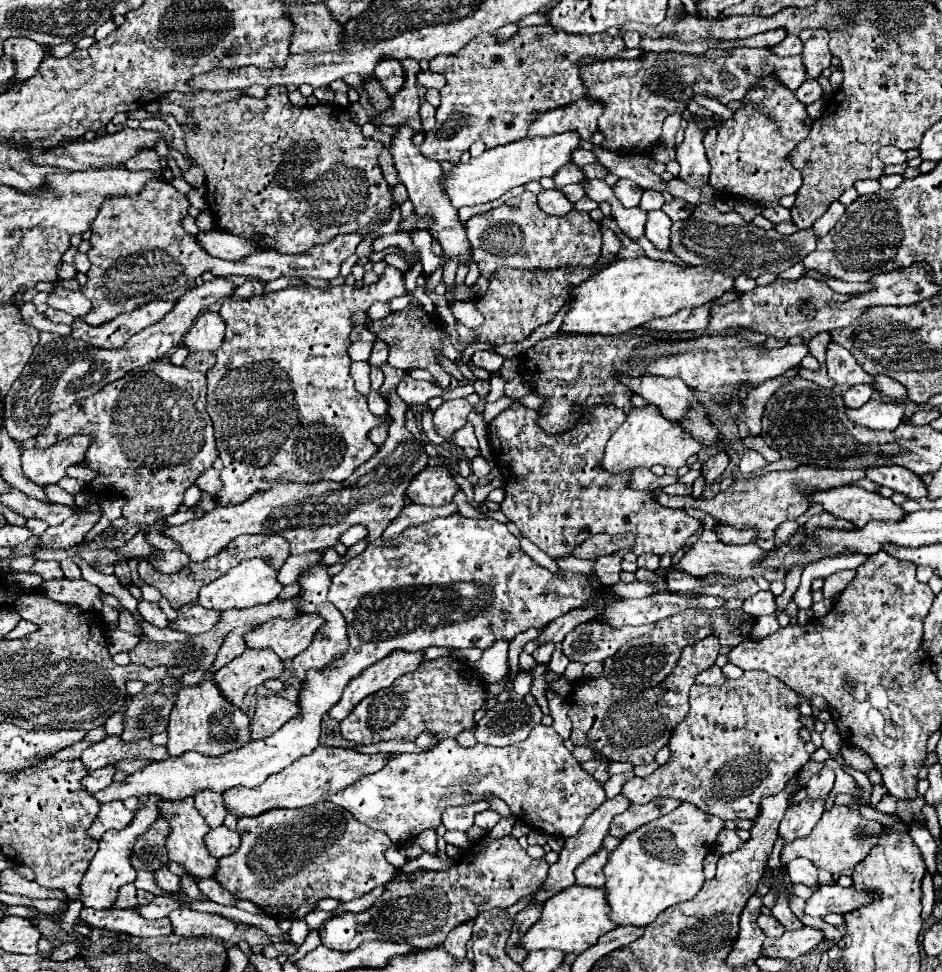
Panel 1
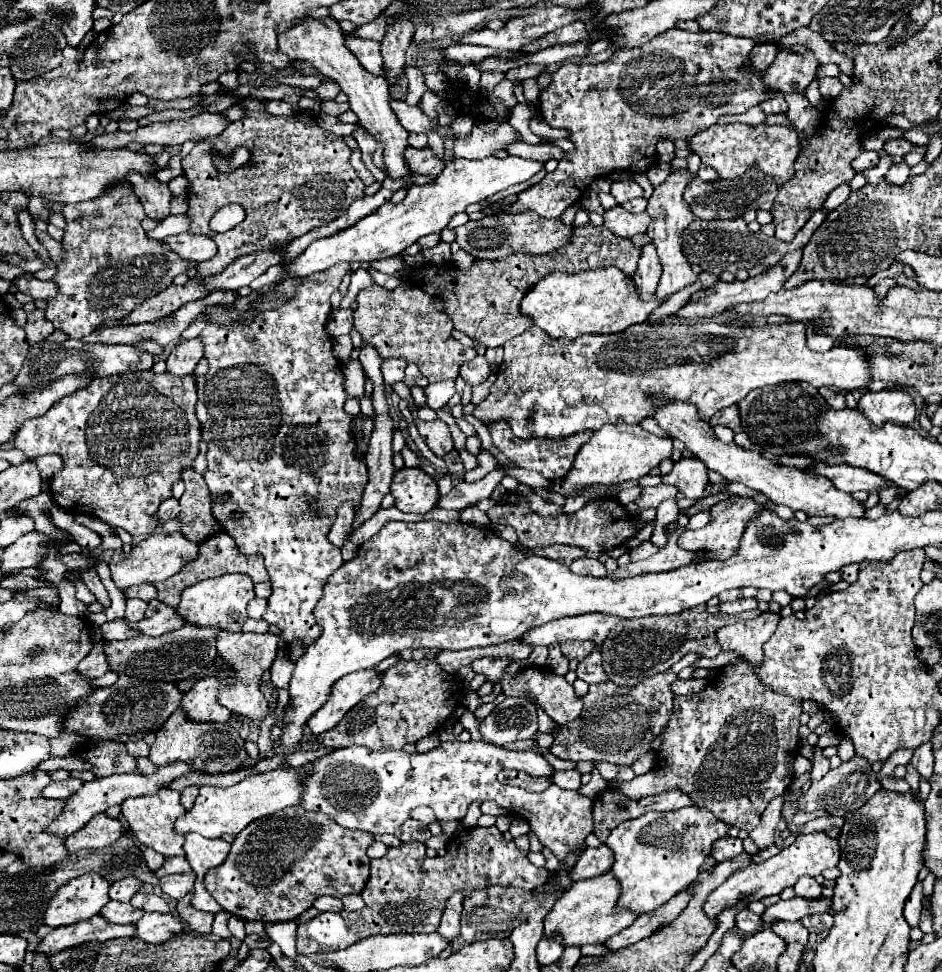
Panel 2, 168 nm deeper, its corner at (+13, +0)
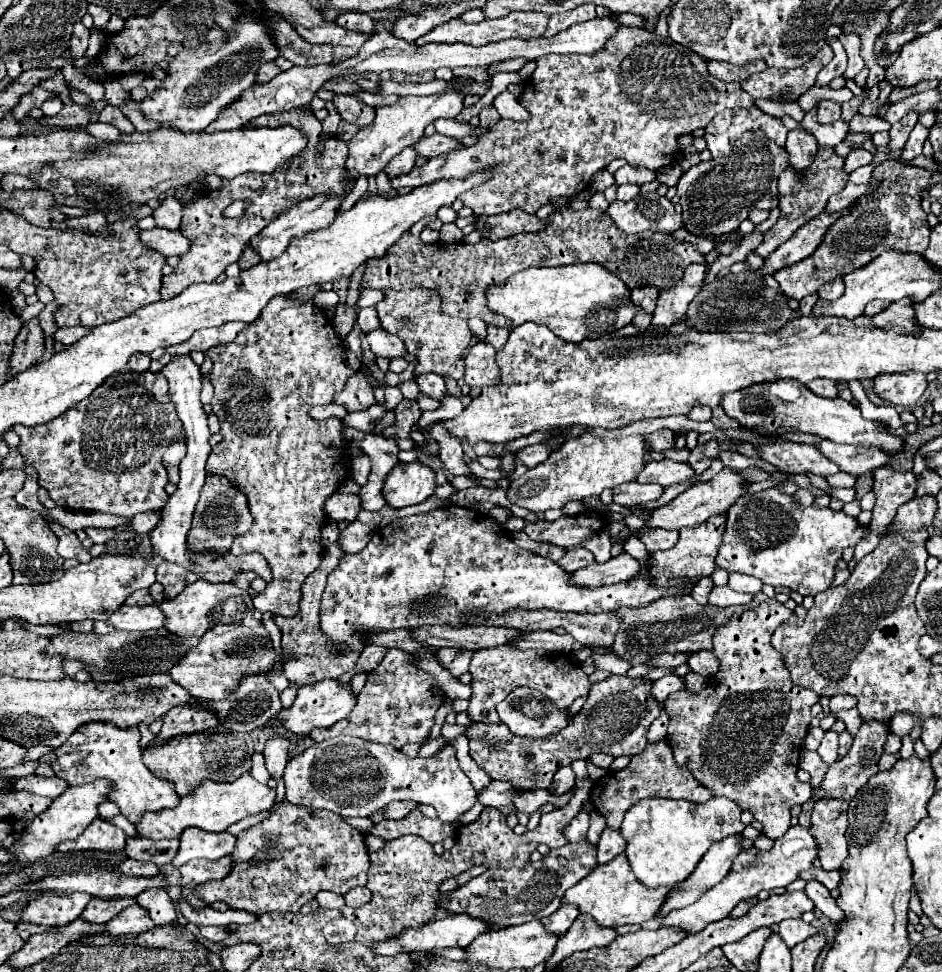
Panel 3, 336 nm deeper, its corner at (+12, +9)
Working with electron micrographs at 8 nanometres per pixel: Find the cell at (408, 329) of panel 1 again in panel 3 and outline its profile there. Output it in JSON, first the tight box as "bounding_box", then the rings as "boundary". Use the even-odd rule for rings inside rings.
{"bounding_box":[376,288,470,380],"boundary":[[[414,288],[414,290],[384,290],[386,298],[376,304],[380,326],[396,334],[406,350],[418,358],[418,365],[413,374],[415,378],[426,372],[434,372],[440,376],[452,376],[460,380],[464,376],[464,362],[460,354],[470,346],[470,330],[468,322],[462,318],[450,318],[440,312],[440,296],[432,290]]]}

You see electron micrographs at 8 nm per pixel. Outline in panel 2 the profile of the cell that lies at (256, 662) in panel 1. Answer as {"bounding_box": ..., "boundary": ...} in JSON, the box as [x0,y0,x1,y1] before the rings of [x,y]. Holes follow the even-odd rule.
{"bounding_box":[181,677,231,723],"boundary":[[[201,677],[195,681],[195,685],[183,695],[181,707],[193,721],[215,721],[215,723],[227,723],[231,717],[229,709],[223,709],[219,705],[219,677]]]}

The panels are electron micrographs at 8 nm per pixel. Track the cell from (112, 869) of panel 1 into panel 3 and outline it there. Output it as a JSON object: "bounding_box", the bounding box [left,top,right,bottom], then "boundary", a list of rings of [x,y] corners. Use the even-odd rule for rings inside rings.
{"bounding_box":[22,892,90,926],"boundary":[[[82,892],[74,894],[42,894],[26,904],[22,910],[22,922],[44,924],[44,926],[62,926],[76,920],[86,908],[90,896]]]}

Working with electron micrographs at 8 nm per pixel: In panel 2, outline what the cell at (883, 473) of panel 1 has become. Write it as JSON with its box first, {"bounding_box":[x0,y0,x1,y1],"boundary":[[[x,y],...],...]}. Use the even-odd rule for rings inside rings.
{"bounding_box":[813,465,889,493],"boundary":[[[815,465],[813,473],[825,475],[835,483],[837,489],[855,493],[855,491],[867,491],[867,493],[879,493],[885,487],[889,487],[889,481],[883,481],[877,473],[867,473],[865,469],[855,469],[851,465]]]}

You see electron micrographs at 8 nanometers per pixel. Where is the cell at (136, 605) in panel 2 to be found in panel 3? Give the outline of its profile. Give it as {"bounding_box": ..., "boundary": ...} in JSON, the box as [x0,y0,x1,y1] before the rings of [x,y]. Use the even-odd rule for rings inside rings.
{"bounding_box":[124,590,156,606],"boundary":[[[136,590],[128,596],[128,600],[124,604],[136,604],[136,606],[146,606],[146,604],[154,604],[156,600],[150,596],[148,590]]]}

